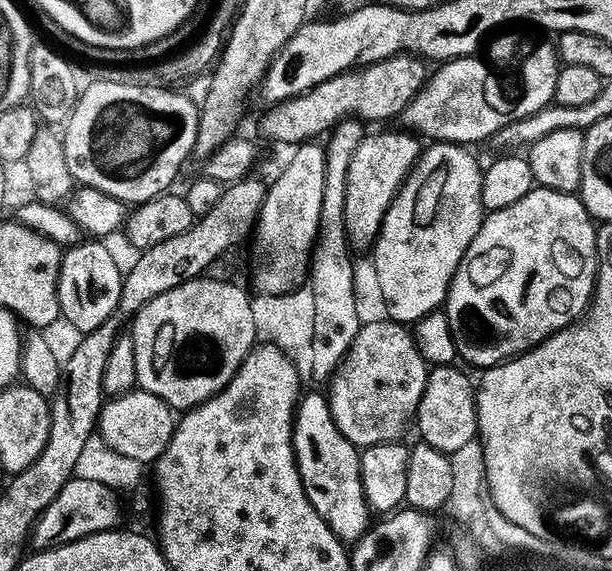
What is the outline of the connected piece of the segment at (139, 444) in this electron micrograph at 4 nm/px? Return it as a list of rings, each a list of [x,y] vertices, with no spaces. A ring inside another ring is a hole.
[[[137,390],[109,399],[105,403],[100,412],[98,435],[110,450],[145,466],[152,466],[157,463],[156,459],[159,461],[163,457],[165,450],[170,446],[177,423],[173,409],[169,408],[166,402],[162,402],[162,398]]]

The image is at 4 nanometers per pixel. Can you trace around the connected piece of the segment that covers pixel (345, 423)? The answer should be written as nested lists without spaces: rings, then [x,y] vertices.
[[[390,319],[363,325],[340,368],[330,381],[328,389],[332,389],[327,389],[326,392],[332,417],[340,433],[360,450],[373,448],[379,444],[397,443],[403,437],[400,435],[408,427],[413,427],[416,412],[422,402],[422,394],[426,394],[429,371],[430,366],[418,350],[415,335],[405,325],[397,324],[395,320]]]

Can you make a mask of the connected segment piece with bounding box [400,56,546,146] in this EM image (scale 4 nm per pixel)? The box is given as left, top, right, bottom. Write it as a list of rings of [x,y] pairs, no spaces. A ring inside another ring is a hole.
[[[476,56],[464,57],[441,65],[441,69],[431,75],[418,98],[403,112],[400,117],[401,127],[423,139],[428,138],[433,143],[473,146],[472,144],[491,141],[494,134],[506,126],[521,121],[522,118],[532,117],[546,108],[543,104],[490,104],[484,102],[484,90],[460,90],[464,76],[480,80],[479,59]]]

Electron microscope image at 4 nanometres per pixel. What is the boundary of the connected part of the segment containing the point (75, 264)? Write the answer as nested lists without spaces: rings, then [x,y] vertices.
[[[81,242],[69,247],[63,253],[60,266],[60,311],[63,319],[69,320],[80,331],[80,334],[98,330],[98,326],[102,326],[102,322],[106,322],[118,310],[118,302],[122,298],[124,277],[114,266],[114,261],[110,258],[110,253],[103,242]]]

